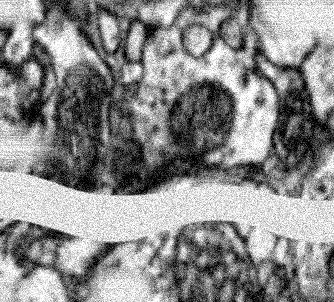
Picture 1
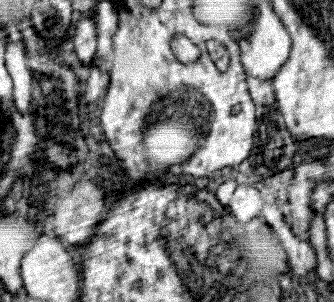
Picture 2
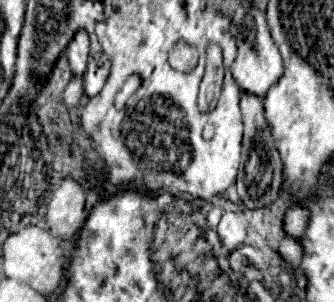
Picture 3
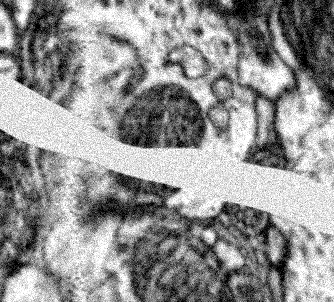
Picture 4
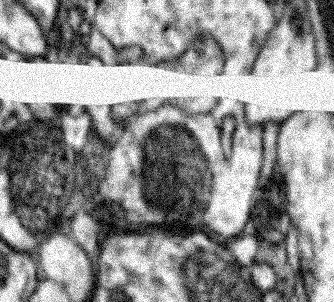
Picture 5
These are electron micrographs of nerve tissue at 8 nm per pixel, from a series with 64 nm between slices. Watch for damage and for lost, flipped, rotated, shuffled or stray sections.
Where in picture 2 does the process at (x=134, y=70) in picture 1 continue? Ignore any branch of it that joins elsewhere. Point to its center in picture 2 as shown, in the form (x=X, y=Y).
(x=98, y=84)

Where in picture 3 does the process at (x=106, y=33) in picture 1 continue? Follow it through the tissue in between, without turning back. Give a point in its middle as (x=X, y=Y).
(x=79, y=48)

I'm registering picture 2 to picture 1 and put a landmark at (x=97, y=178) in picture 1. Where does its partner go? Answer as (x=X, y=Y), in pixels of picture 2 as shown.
(x=86, y=179)

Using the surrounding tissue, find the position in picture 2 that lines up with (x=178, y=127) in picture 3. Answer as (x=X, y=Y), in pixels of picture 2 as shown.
(x=197, y=113)

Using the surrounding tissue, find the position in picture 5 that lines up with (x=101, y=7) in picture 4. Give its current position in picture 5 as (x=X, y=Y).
(x=109, y=22)

